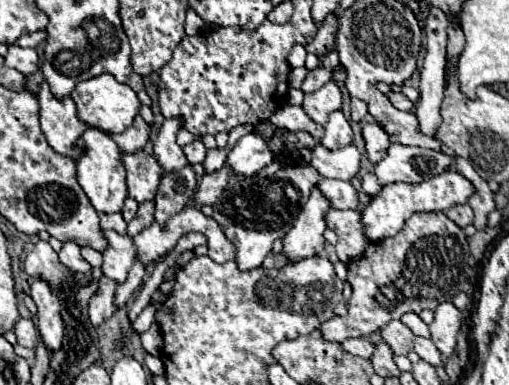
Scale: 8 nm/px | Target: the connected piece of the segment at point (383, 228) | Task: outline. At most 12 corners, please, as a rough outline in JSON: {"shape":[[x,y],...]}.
{"shape":[[456,170],[388,184],[362,210],[370,242],[394,236],[414,212],[466,204]]}

